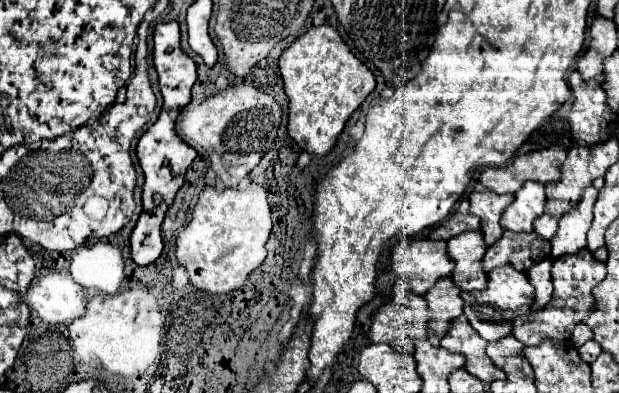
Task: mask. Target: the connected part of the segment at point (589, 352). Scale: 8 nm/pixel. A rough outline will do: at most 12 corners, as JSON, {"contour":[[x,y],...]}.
{"contour":[[588,341],[580,347],[580,357],[592,363],[602,349],[596,341]]}

